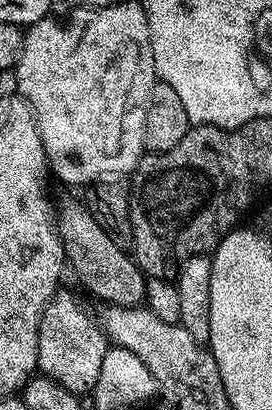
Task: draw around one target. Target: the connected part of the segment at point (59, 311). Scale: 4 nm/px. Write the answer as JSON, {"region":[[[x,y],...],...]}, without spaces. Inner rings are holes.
{"region":[[[66,286],[59,287],[56,295],[46,303],[38,331],[37,371],[50,376],[60,386],[75,394],[93,393],[100,376],[100,368],[108,359],[108,337],[99,321],[94,320],[74,301]]]}

